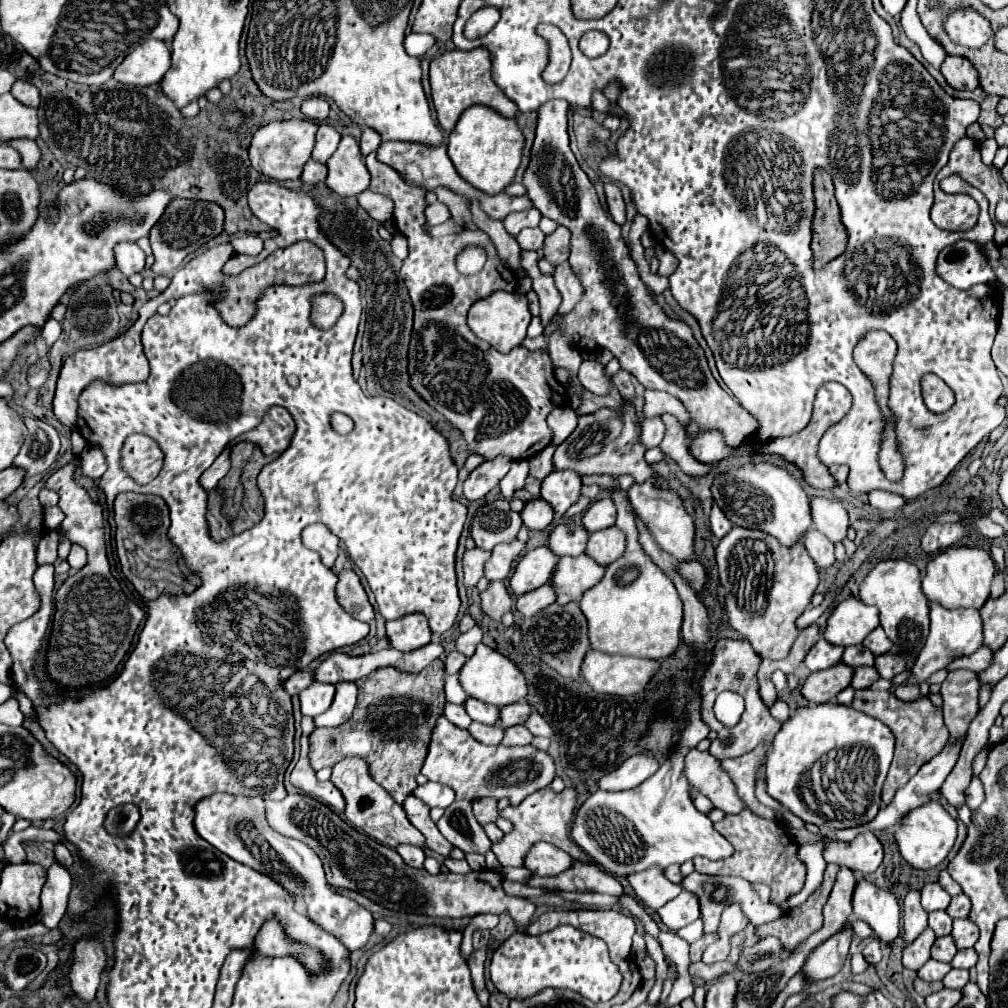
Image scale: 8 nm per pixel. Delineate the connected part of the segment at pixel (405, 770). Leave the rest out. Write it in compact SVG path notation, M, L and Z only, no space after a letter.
M434 660L428 668L424 668L418 674L406 674L400 672L396 668L376 668L372 674L360 678L356 682L358 686L358 702L354 708L354 714L348 722L344 722L342 726L336 728L326 728L324 732L312 732L310 734L310 762L314 770L322 770L326 766L334 766L340 760L348 758L348 756L360 756L368 762L370 766L370 774L372 778L400 804L402 798L406 798L408 794L412 794L412 790L416 788L416 776L422 768L422 762L426 758L428 752L428 744L430 744L430 732L436 724L436 718L442 714L444 708L444 662L442 660Z

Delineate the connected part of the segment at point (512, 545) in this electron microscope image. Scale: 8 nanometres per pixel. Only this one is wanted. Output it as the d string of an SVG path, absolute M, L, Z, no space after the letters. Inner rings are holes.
M514 540L508 544L498 544L492 550L490 560L484 564L484 576L488 580L504 580L508 576L508 572L512 570L514 560L522 554L522 548L524 548L524 542L520 542L520 540Z

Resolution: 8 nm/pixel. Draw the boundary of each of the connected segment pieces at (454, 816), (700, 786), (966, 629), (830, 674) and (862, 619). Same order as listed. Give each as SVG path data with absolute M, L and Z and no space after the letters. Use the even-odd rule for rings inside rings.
M452 802L436 822L442 836L462 852L488 852L490 840L472 814L472 802Z
M690 748L684 756L684 776L688 778L690 786L710 798L710 802L726 814L740 812L746 804L738 798L732 780L722 772L720 762L696 748Z
M930 602L930 634L928 634L928 640L926 640L924 648L920 650L920 656L912 668L916 682L920 682L920 684L926 682L926 678L932 672L946 668L946 664L950 664L954 658L974 654L982 646L982 640L984 640L982 618L980 618L978 610L972 610L972 608L946 610L940 604Z
M844 662L830 666L826 670L814 672L806 678L806 682L802 684L802 696L810 702L810 704L824 704L824 702L834 702L836 694L840 690L844 690L850 680L852 680L852 668L846 666Z
M848 598L842 600L828 618L824 638L842 646L862 644L862 640L878 626L880 616L876 606L868 606L858 598Z

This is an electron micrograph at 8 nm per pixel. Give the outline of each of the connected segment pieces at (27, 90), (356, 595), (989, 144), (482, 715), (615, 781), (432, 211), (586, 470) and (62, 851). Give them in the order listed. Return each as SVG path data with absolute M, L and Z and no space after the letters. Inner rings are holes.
M16 80L10 92L12 92L12 96L14 96L16 100L20 100L20 102L26 104L26 106L34 106L34 108L36 108L36 106L40 104L40 94L38 94L38 88L34 88L34 84Z
M342 570L338 574L338 584L336 584L336 598L338 604L354 618L362 622L370 622L374 618L372 604L368 602L368 596L360 584L360 578L356 576L354 570Z
M986 138L982 144L980 144L980 150L982 150L982 160L986 160L986 164L990 164L994 160L994 154L996 154L996 140L994 138Z
M466 698L464 702L464 708L468 712L468 716L476 722L482 722L482 724L498 724L498 708L492 706L492 704L484 704L476 698Z
M634 754L626 758L616 770L606 772L602 778L598 778L598 788L610 792L630 790L642 784L646 778L650 778L656 770L658 770L658 758L654 758L652 754Z
M434 202L426 208L426 224L428 226L436 226L436 224L442 224L450 218L450 212L448 208L442 204L442 202Z
M598 410L594 416L580 416L576 430L556 448L554 452L554 466L556 470L574 470L576 474L610 474L614 478L622 474L630 474L638 484L646 480L654 480L658 488L666 484L666 480L644 460L646 448L638 444L638 432L640 426L634 422L626 422L622 412L612 410ZM628 424L630 424L630 436L628 436Z
M54 844L54 858L66 868L70 868L75 861L73 853L64 844Z

